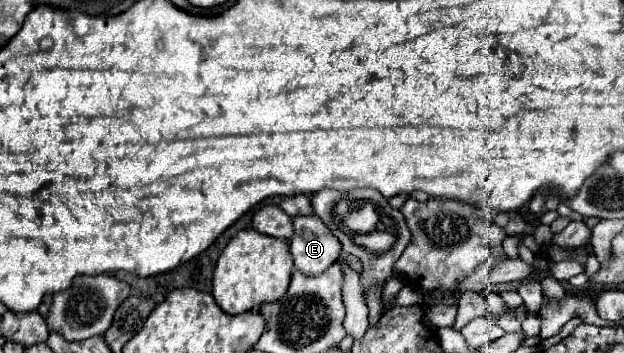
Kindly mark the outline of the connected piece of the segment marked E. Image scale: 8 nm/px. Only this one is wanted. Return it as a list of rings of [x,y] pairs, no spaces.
[[[317,215],[293,217],[293,235],[289,239],[295,269],[305,275],[323,273],[341,253],[341,243],[331,235]]]

